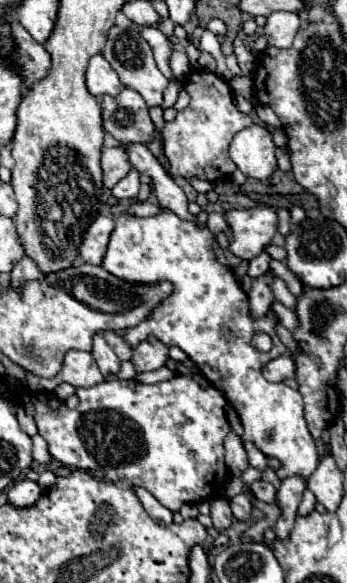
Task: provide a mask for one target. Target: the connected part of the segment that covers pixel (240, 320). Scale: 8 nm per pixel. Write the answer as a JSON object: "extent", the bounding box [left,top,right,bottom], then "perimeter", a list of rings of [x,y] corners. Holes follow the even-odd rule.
{"extent":[103,209,319,479],"perimeter":[[[163,209],[153,217],[119,213],[115,221],[117,227],[111,233],[103,267],[125,281],[173,283],[173,295],[165,299],[147,321],[117,335],[131,347],[137,347],[147,337],[155,337],[169,347],[181,347],[199,373],[205,375],[205,379],[219,389],[239,413],[245,441],[251,441],[267,457],[277,457],[283,463],[283,469],[277,471],[277,475],[281,479],[291,475],[309,477],[313,469],[317,469],[319,457],[303,417],[301,393],[287,385],[269,383],[261,373],[261,367],[267,361],[277,359],[287,351],[275,333],[277,317],[273,313],[265,313],[259,319],[251,315],[249,297],[243,291],[241,281],[231,267],[219,263],[213,251],[215,235],[209,227],[199,225],[197,221],[185,221],[169,209]],[[259,331],[269,333],[275,343],[269,353],[261,353],[251,345],[251,337]]]}

